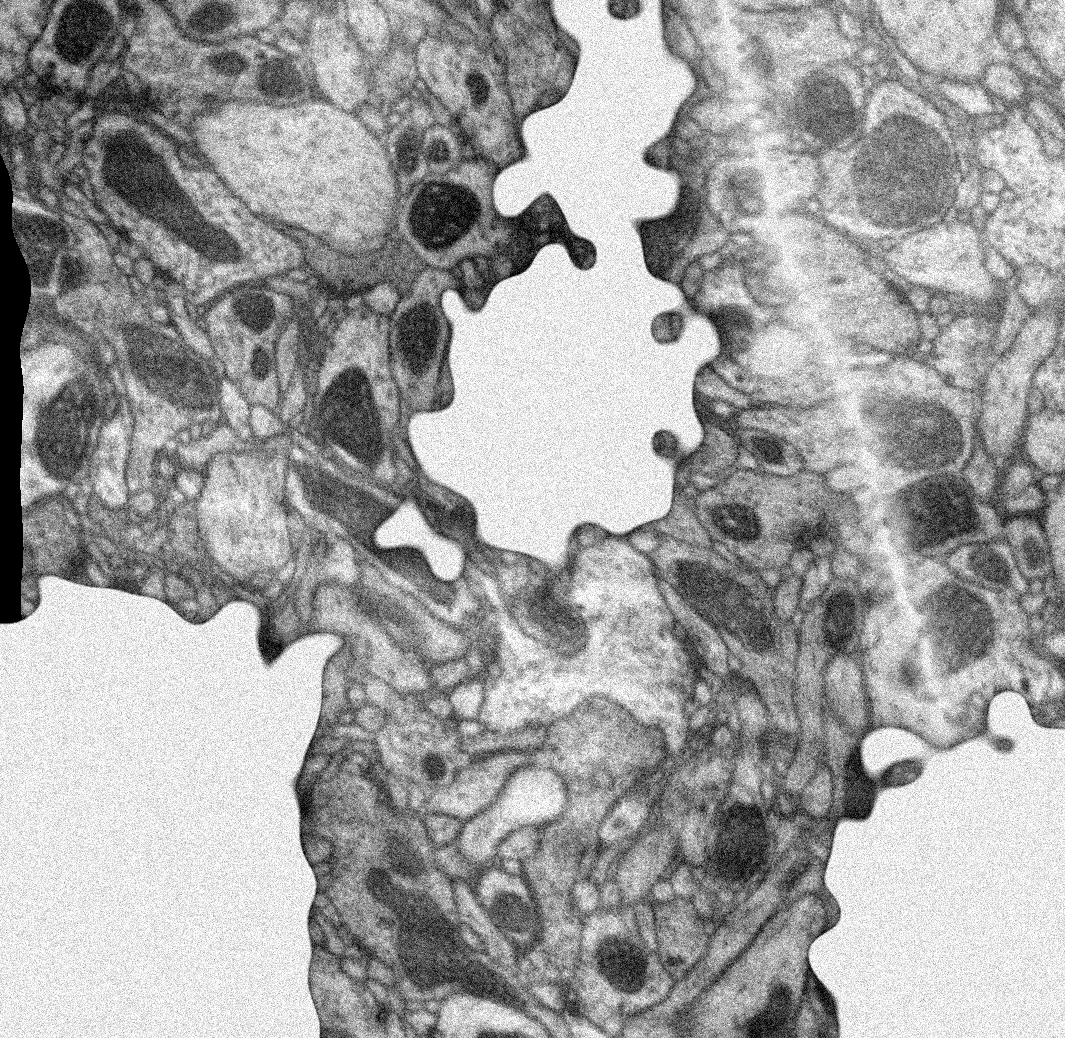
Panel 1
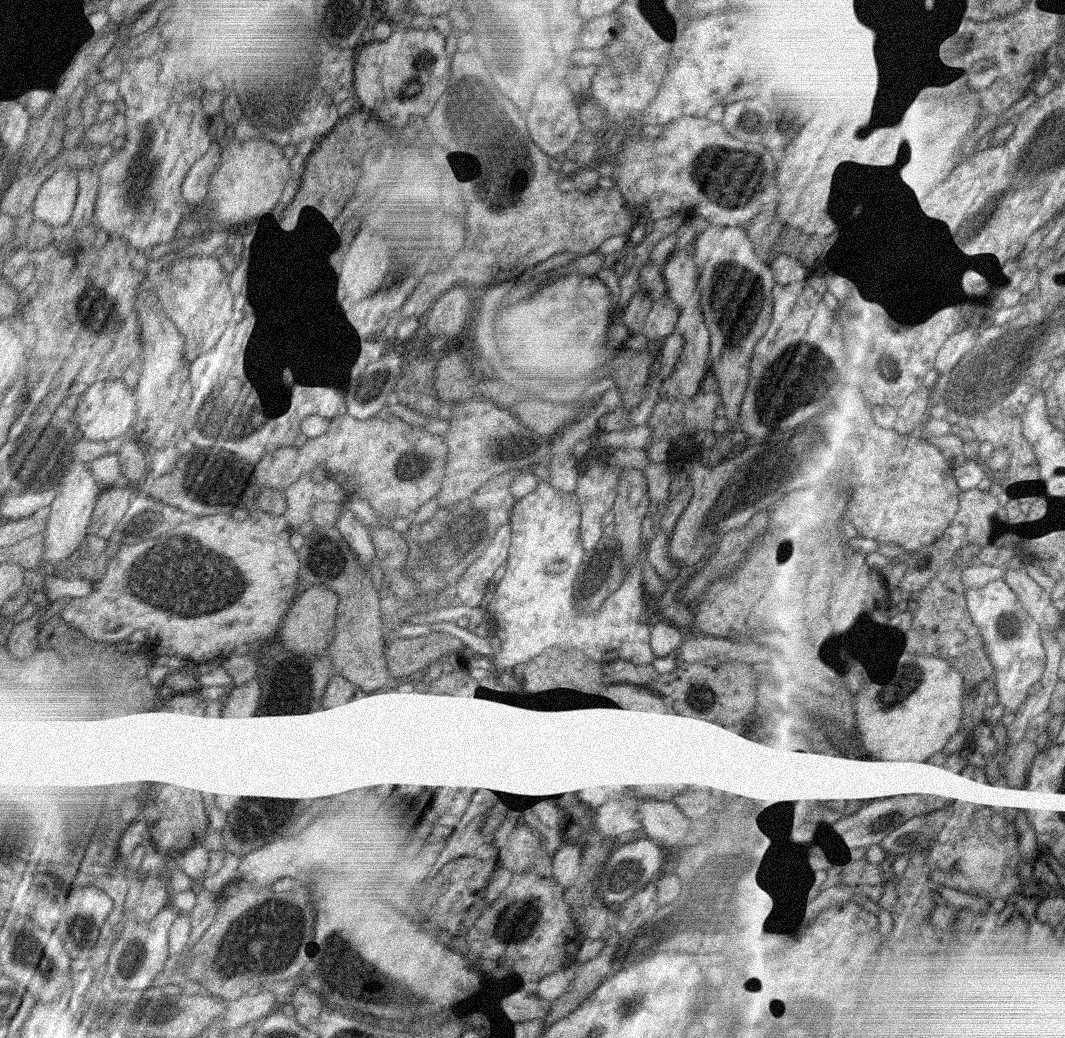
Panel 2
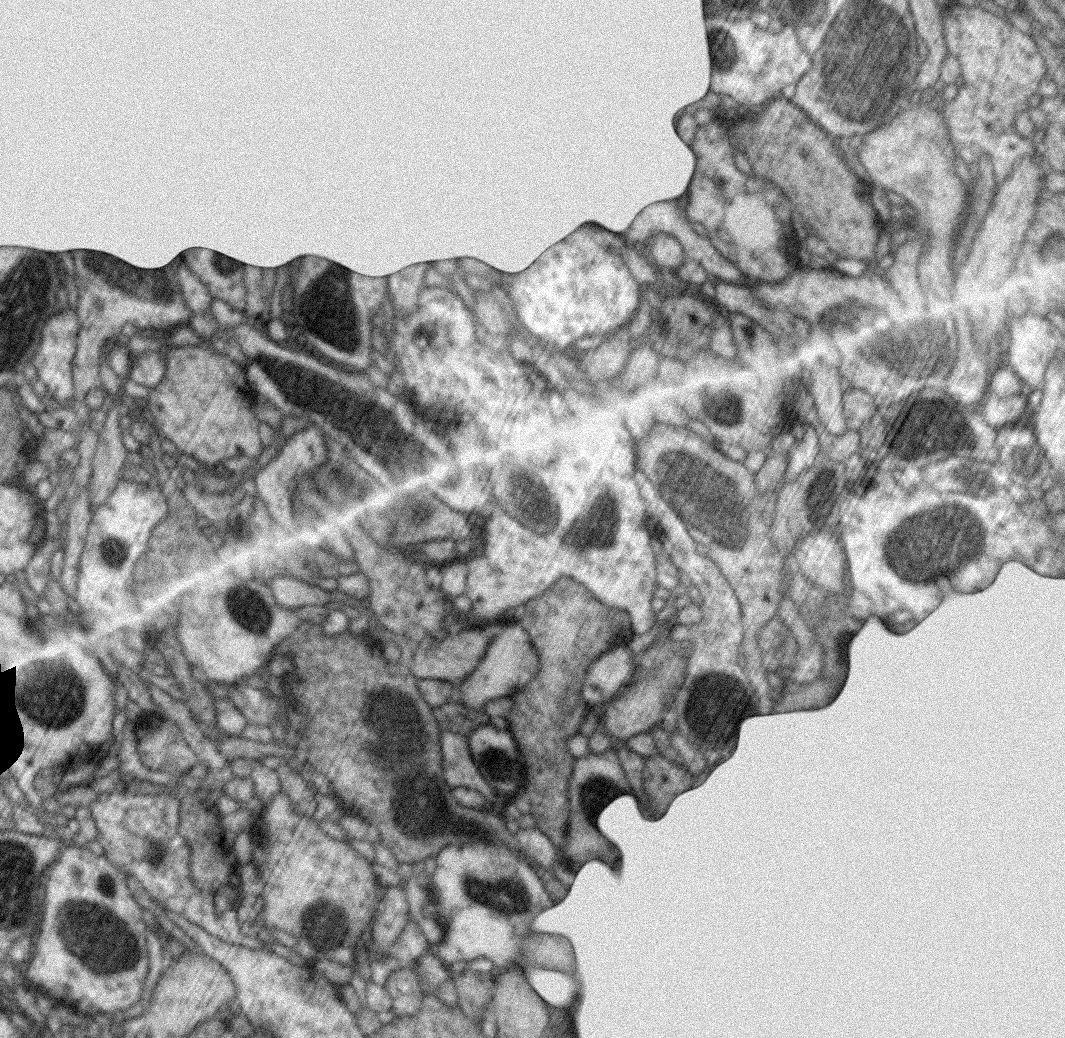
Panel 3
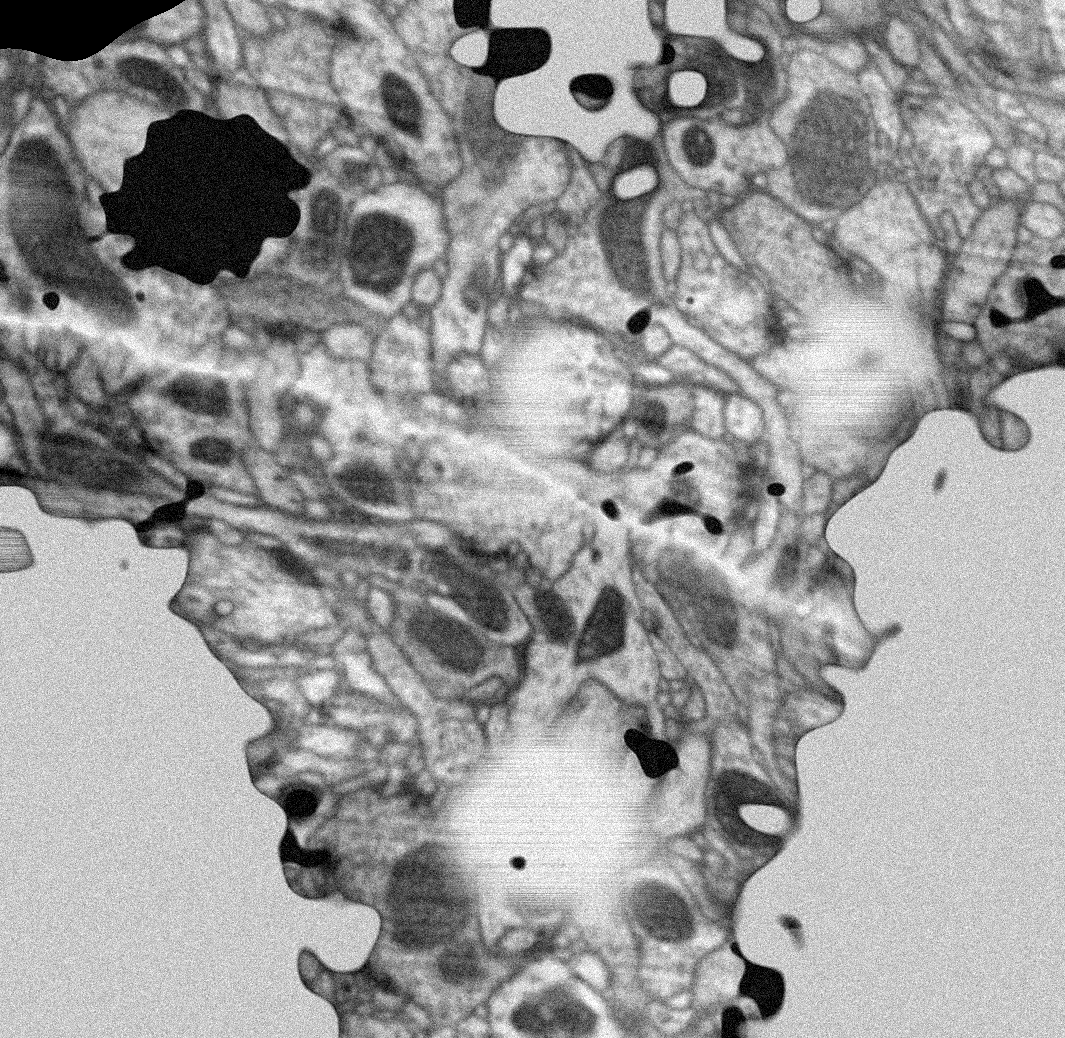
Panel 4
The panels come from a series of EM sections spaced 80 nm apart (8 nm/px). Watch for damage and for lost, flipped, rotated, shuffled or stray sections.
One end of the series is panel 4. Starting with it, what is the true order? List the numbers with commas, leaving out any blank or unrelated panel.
4, 3, 1, 2

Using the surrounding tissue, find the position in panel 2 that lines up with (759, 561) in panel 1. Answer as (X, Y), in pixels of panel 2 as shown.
(405, 504)

